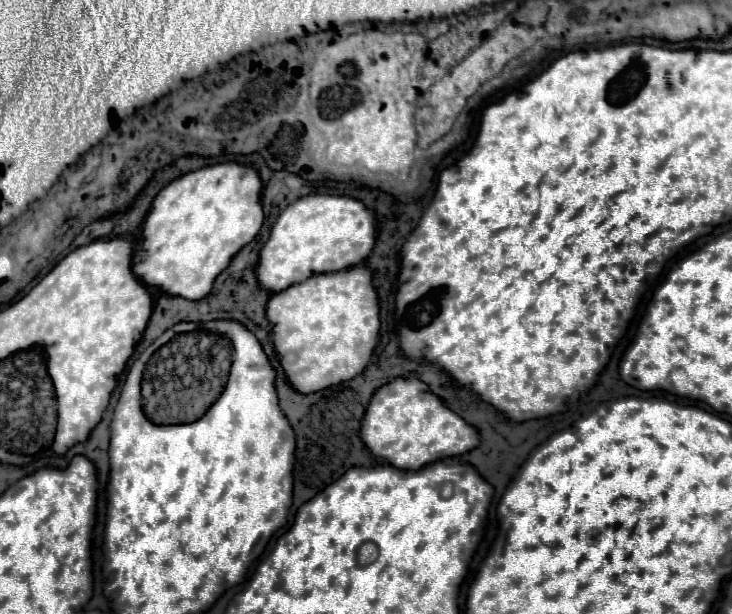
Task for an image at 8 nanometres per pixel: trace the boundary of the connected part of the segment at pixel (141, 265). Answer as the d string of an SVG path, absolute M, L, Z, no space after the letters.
M222 162L206 166L180 176L158 192L152 202L152 210L144 220L142 244L134 254L134 274L142 278L148 286L156 286L166 294L182 296L186 300L202 300L216 280L216 276L230 264L234 254L242 246L254 240L264 222L262 212L262 180L252 166L242 166L236 162Z

